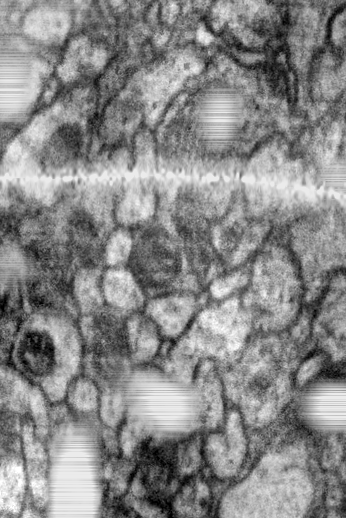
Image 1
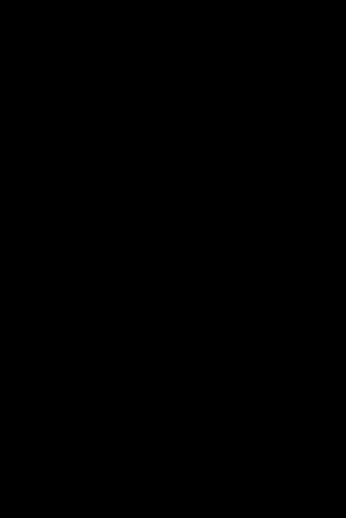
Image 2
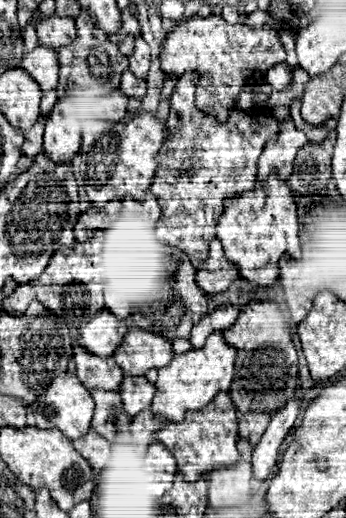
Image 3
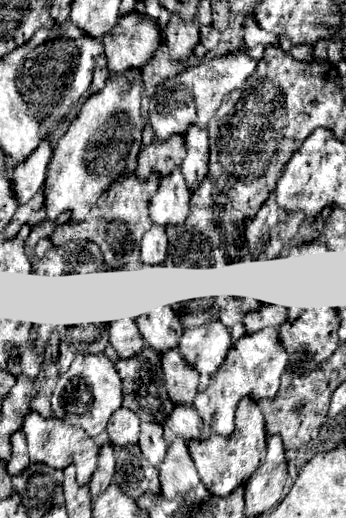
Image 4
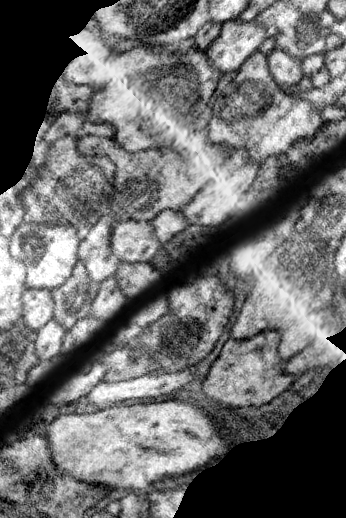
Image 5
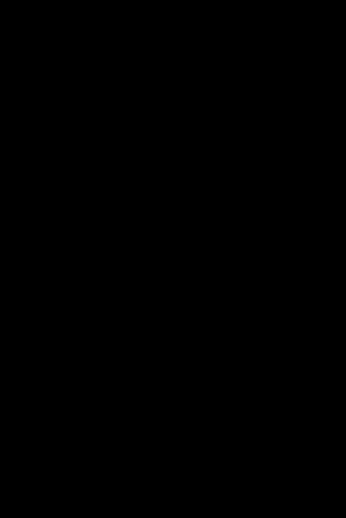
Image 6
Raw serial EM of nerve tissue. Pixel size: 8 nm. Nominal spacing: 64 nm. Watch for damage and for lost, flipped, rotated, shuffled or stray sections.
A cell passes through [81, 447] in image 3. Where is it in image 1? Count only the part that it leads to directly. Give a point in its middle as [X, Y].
[84, 394]

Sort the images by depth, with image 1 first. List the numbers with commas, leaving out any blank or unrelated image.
1, 4, 5, 3

